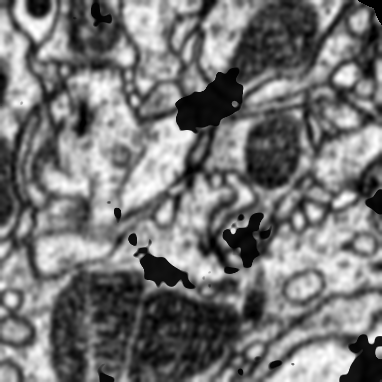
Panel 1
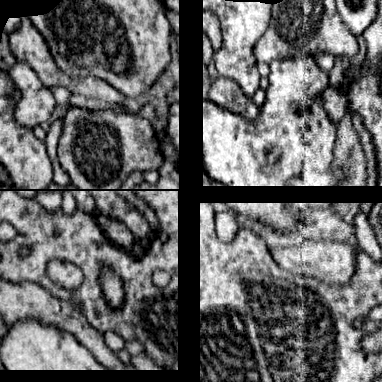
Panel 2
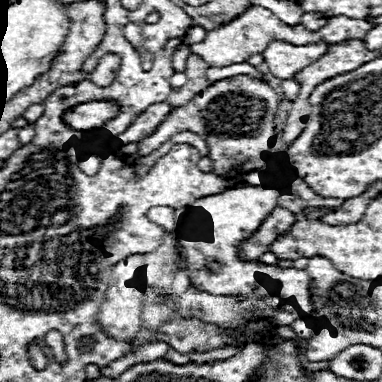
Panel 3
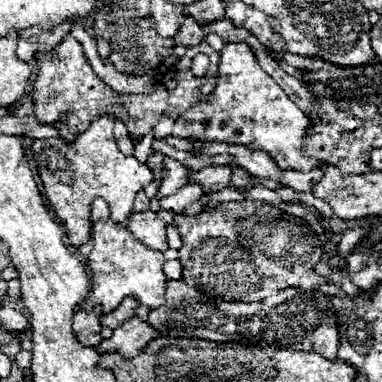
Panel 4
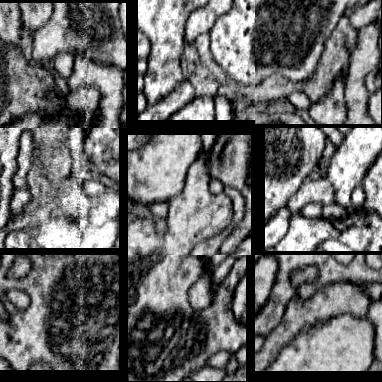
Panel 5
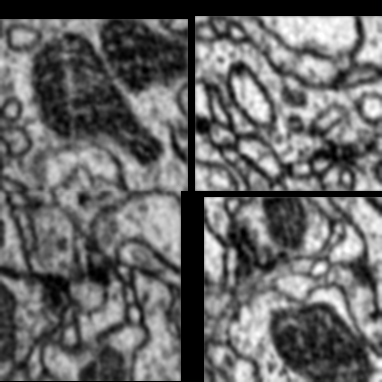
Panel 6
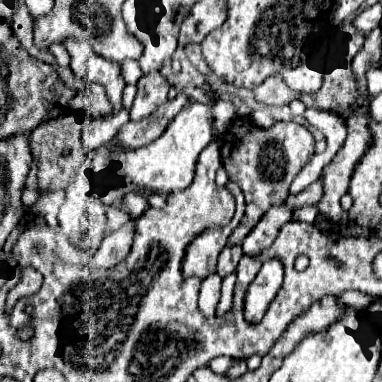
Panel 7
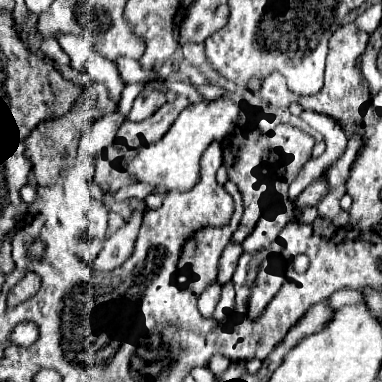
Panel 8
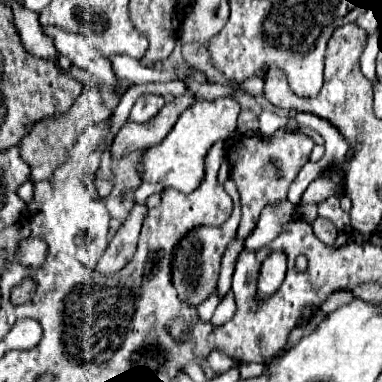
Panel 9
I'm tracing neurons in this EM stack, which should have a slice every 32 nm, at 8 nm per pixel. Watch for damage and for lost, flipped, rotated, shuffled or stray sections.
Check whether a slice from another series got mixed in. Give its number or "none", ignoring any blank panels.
4

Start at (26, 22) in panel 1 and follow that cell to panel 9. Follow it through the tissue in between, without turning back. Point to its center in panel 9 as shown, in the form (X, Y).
(36, 0)

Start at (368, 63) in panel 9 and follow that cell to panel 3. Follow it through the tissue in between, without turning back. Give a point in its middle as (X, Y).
(311, 20)

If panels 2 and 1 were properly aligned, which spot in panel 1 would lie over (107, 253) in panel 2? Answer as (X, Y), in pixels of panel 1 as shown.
(261, 266)

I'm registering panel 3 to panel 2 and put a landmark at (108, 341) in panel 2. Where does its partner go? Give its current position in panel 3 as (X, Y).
(35, 106)

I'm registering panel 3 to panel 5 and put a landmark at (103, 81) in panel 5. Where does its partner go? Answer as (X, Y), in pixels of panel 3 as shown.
(293, 288)

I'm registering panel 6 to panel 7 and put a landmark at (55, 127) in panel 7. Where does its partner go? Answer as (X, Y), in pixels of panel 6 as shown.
(52, 269)

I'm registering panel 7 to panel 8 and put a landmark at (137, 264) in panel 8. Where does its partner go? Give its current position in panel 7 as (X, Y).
(137, 264)

